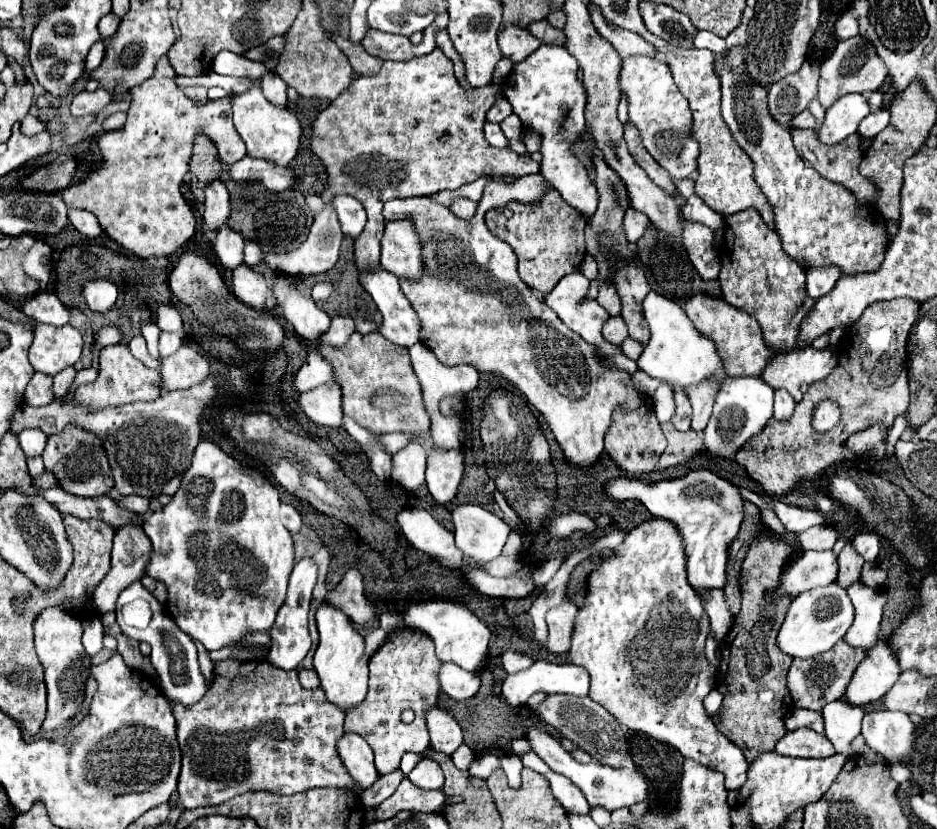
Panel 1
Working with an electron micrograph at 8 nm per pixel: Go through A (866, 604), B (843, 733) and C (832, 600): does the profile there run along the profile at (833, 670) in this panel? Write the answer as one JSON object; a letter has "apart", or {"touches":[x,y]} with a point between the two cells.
{"A":{"touches":[854,646]},"B":{"touches":[831,702]},"C":{"touches":[820,653]}}

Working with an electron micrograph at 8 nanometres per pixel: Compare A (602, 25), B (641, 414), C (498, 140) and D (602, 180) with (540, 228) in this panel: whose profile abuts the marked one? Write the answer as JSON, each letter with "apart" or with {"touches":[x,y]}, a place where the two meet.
{"A":"apart","B":"apart","C":"apart","D":{"touches":[584,229]}}

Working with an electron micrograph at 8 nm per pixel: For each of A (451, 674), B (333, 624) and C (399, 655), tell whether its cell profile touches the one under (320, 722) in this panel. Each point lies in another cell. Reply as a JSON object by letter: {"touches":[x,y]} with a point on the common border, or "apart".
{"A":"apart","B":{"touches":[329,702]},"C":{"touches":[343,722]}}

